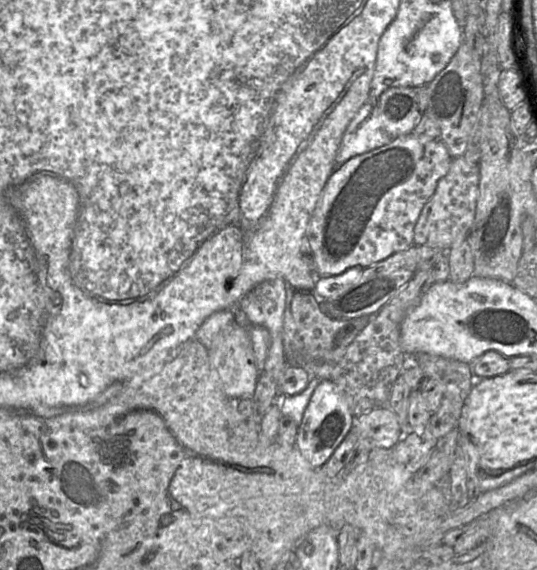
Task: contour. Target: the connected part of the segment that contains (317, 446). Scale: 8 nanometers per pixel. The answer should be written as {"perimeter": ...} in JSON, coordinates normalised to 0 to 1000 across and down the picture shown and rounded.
{"perimeter":[[[598,667],[587,681],[564,735],[555,749],[549,781],[562,800],[585,819],[598,821],[618,800],[655,751],[659,730],[629,679],[611,667]]]}

